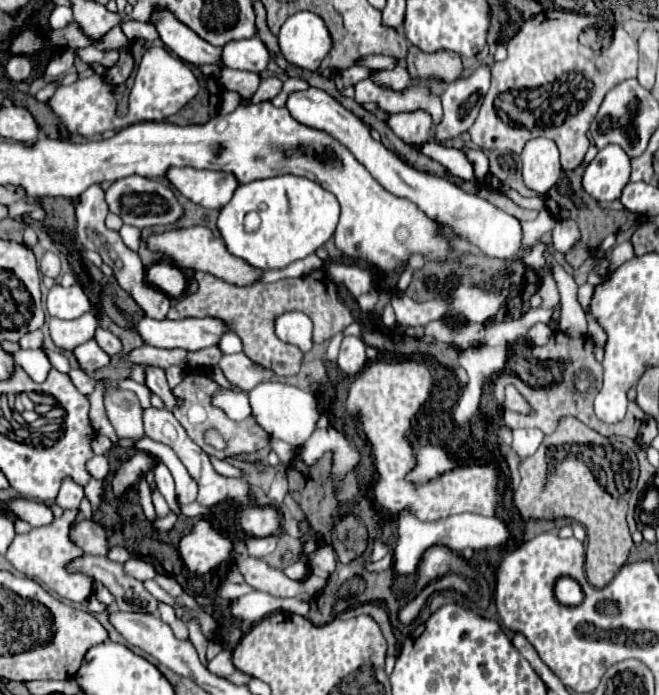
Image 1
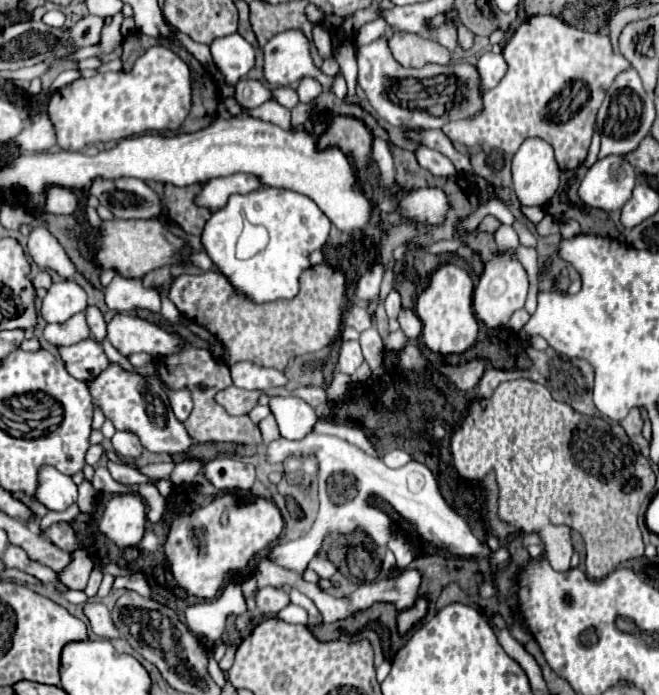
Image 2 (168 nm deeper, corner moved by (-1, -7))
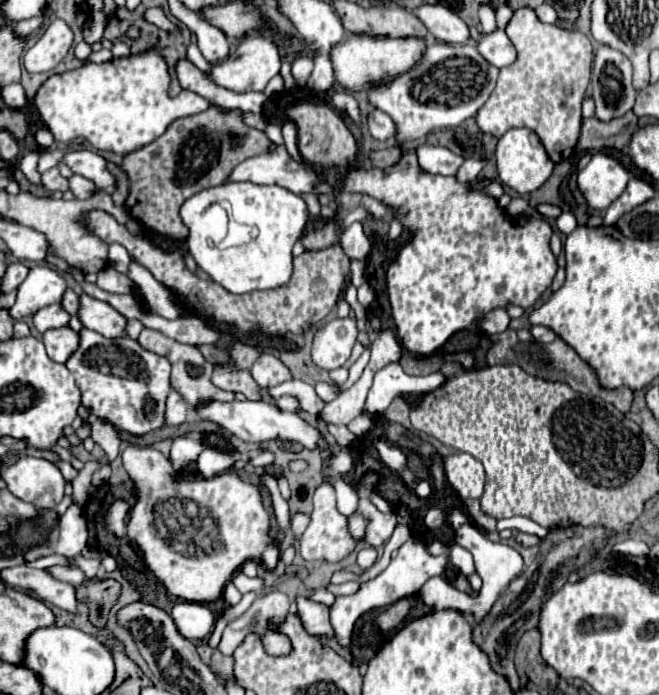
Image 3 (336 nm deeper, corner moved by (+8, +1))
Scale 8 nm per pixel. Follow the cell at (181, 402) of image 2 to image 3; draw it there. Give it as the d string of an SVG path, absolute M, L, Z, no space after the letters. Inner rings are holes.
M172 390L168 400L166 400L166 414L164 414L164 418L166 418L168 426L178 426L178 424L186 422L186 418L188 418L188 404L176 390Z

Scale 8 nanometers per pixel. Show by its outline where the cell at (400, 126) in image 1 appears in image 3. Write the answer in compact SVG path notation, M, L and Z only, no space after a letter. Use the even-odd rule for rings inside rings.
M418 146L418 162L420 166L430 172L430 174L444 174L444 176L454 176L458 172L458 168L462 166L464 158L450 152L448 148L442 146Z

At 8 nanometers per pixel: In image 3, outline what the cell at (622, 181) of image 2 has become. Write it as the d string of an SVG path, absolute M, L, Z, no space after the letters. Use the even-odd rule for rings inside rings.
M604 152L592 154L588 166L578 174L578 186L592 210L606 210L626 188L626 168Z

